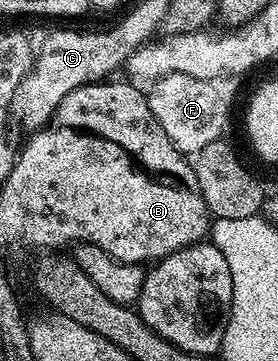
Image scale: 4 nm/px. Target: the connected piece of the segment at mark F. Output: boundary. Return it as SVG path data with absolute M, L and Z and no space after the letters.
M165 74L150 85L147 92L149 110L153 110L153 118L157 118L161 130L169 134L169 142L173 142L177 151L184 154L200 152L209 146L209 142L224 135L227 104L215 88L218 87L212 81L189 78L189 74Z

